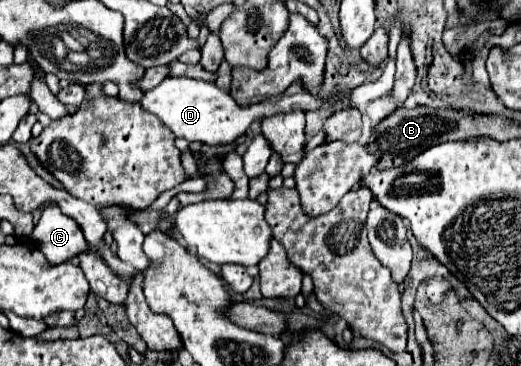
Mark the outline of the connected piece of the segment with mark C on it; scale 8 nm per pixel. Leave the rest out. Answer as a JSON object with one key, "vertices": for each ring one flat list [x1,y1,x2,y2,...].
{"vertices":[[56,204,44,208,42,218,32,232,32,240,52,264,66,262,86,248,86,238,80,226,70,216,62,214]]}

